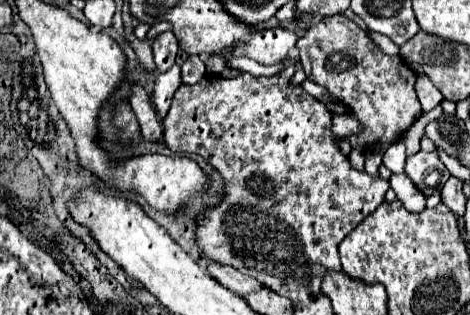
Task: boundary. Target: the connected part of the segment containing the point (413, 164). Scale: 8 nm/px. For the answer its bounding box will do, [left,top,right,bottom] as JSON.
[405,151,449,195]

